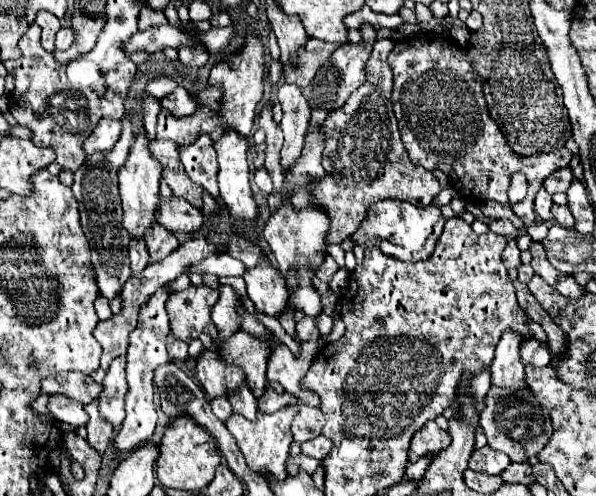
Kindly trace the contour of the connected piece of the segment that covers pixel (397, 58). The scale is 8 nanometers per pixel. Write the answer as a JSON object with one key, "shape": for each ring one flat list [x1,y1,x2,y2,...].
{"shape":[[412,36,412,38,402,38,396,42,394,50,388,56,388,64,394,72,394,88,392,88,392,104,394,104,394,114,398,118,398,128,402,134,402,142,408,150,408,156,414,164,424,166,426,170,442,170,448,174,456,190,466,190,470,184,474,194,478,192,478,198,466,198,468,202,474,202,476,206,496,200,504,206,510,204,508,200,508,186,510,178,514,172,524,172,528,180,528,194,520,204,512,204,512,212,524,220,524,226,534,224,534,196,542,188,544,180,570,164,572,154,566,148,558,148,554,152,541,152,532,156,518,156,512,152,508,146,506,138,502,138,502,132,498,124,490,118,484,94,482,94,482,80,470,66,468,52,460,48,450,36]]}

